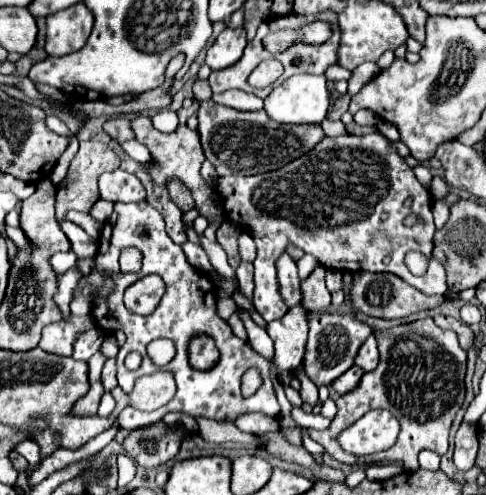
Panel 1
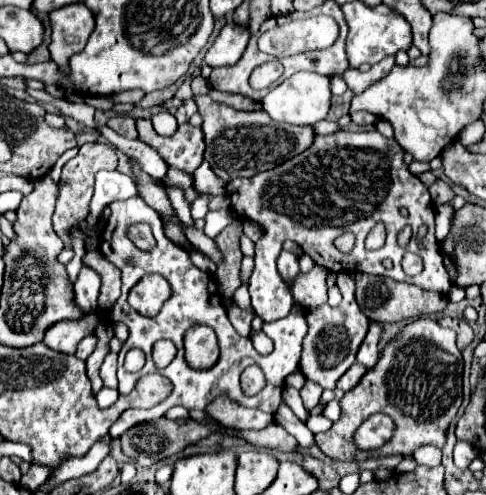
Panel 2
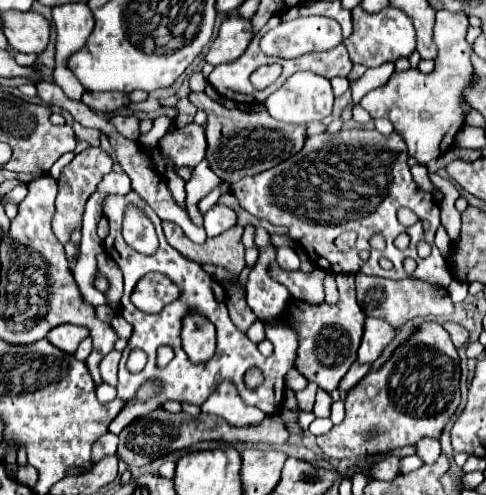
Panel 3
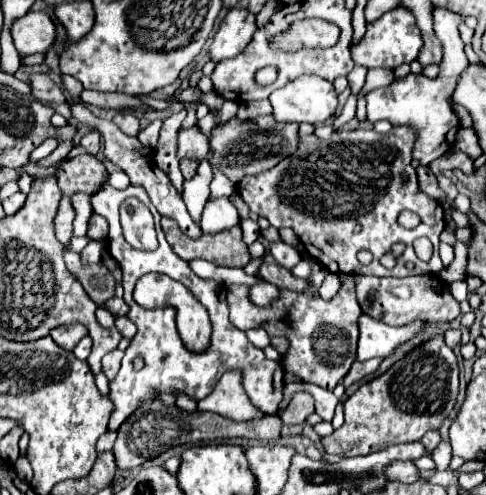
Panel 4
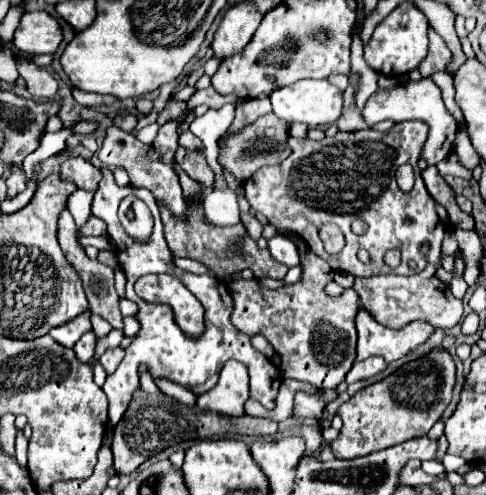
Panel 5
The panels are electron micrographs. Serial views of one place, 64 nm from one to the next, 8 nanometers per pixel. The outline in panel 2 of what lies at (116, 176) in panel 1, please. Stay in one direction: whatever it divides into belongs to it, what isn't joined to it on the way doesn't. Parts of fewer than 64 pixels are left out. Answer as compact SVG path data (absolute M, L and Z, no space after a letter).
M100 170L96 174L96 190L90 204L88 220L98 222L98 214L114 200L128 200L130 196L138 196L136 180L130 174L122 174L118 170Z

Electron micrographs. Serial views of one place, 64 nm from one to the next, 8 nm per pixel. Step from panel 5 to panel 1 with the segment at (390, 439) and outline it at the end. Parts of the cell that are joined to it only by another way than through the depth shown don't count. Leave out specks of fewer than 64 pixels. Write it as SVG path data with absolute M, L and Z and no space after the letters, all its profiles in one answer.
M432 318L376 330L374 336L380 350L378 368L364 374L356 390L338 398L338 414L324 432L312 432L310 428L308 434L314 442L322 444L332 458L348 464L348 454L336 442L338 432L370 410L390 410L400 422L398 442L386 452L372 454L370 462L404 462L406 470L416 470L420 450L432 450L440 456L448 452L448 432L466 394L466 352L460 348L456 334L438 328Z

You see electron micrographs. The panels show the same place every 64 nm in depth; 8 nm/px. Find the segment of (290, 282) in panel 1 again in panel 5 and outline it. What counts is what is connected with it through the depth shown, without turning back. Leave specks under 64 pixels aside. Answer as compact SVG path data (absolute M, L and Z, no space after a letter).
M276 234L274 238L268 240L268 250L272 254L274 260L286 264L288 268L290 266L298 266L300 264L300 258L298 258L298 250L296 250L296 244L290 242L288 238L284 238L282 234Z

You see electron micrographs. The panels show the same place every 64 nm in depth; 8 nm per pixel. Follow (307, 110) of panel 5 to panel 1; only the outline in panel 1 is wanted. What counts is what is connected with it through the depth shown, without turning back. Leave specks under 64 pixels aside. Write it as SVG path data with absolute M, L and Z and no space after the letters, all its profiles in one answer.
M296 74L276 86L264 100L264 110L270 120L278 124L320 124L326 118L330 106L330 94L326 90L326 78L314 74Z

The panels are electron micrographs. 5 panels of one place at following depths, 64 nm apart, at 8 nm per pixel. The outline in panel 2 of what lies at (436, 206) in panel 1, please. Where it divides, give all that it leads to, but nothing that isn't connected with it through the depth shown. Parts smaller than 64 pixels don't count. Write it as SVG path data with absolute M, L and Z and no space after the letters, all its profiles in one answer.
M450 203L436 207L435 217L435 236L438 243L440 243L450 231L451 215L454 208Z

